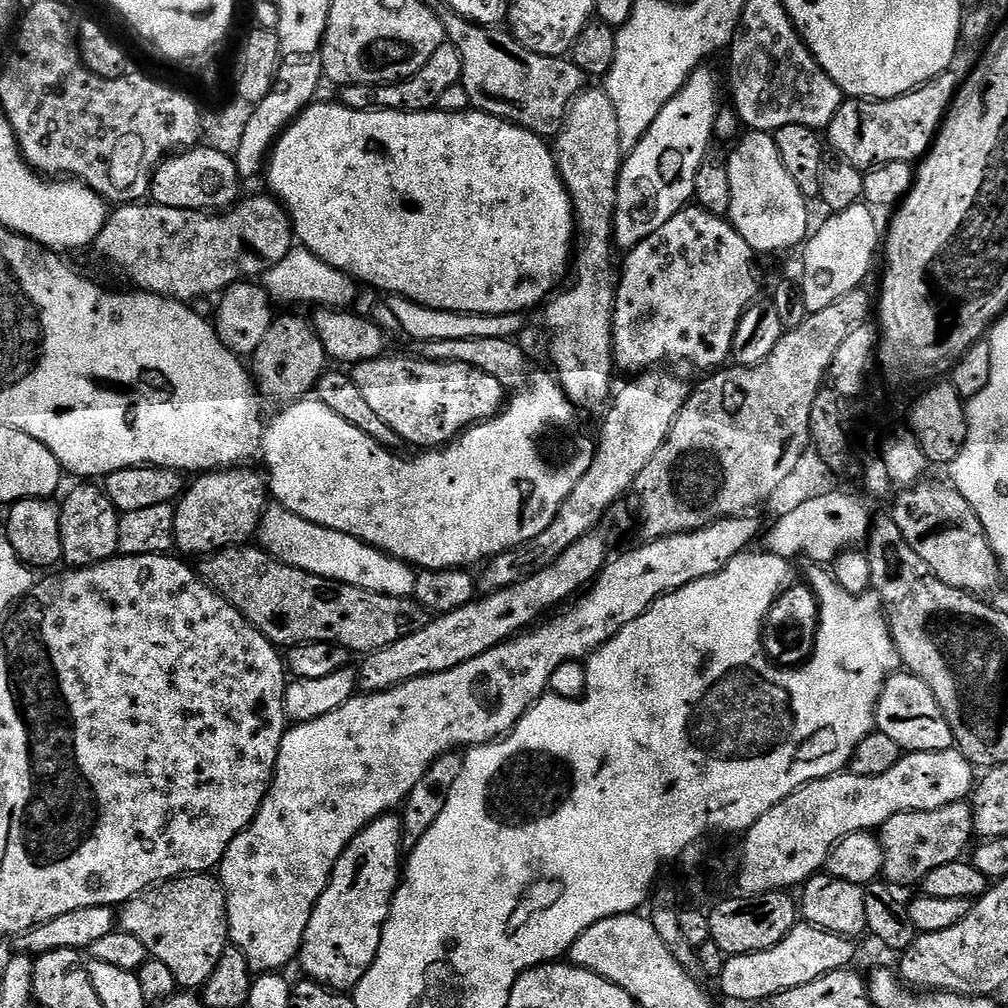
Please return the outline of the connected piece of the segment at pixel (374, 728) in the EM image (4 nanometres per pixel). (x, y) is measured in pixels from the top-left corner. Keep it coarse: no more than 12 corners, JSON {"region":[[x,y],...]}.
{"region":[[748,514],[640,542],[569,612],[293,723],[218,865],[253,973],[299,957],[338,858],[568,660],[718,574]]}

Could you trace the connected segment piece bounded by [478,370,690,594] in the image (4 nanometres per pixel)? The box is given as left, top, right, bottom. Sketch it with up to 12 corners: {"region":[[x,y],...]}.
{"region":[[668,370],[615,389],[596,460],[554,522],[479,573],[514,586],[570,550],[633,491],[688,401]]}

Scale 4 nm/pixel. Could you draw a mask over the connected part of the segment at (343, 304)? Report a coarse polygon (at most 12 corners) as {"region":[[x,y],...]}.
{"region":[[294,246],[264,273],[273,301],[347,309],[357,283]]}

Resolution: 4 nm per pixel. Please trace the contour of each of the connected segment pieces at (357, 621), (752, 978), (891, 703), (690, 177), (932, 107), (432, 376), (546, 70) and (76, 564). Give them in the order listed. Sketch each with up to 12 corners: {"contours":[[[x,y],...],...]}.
{"contours":[[[235,544],[200,579],[277,646],[367,654],[428,611]],[[800,922],[727,957],[718,984],[752,1004],[848,968],[847,936]],[[907,670],[884,683],[876,728],[905,752],[946,752],[956,739]],[[708,66],[623,157],[612,234],[631,250],[689,207],[716,131]],[[958,79],[893,100],[845,99],[826,129],[861,170],[919,161]],[[385,354],[350,372],[416,450],[504,407],[498,378]],[[450,11],[469,105],[556,137],[585,91],[571,59]],[[84,482],[59,505],[63,563],[89,568],[117,555],[117,512]]]}

